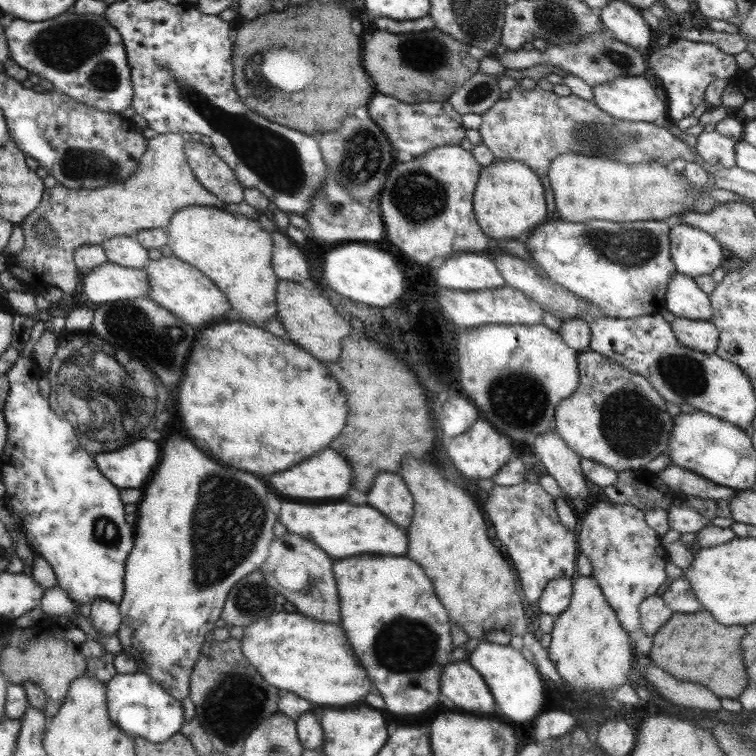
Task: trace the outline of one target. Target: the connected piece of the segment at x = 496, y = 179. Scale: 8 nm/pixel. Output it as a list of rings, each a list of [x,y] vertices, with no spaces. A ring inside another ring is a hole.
[[[494,160],[478,174],[472,194],[472,211],[481,232],[492,241],[522,240],[545,221],[544,188],[537,175],[523,163]]]

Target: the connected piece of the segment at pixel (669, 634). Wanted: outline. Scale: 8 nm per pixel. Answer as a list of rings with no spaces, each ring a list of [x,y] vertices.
[[[705,610],[691,616],[672,613],[669,622],[662,624],[652,636],[653,645],[647,655],[652,664],[673,678],[707,686],[717,698],[735,699],[747,686],[743,656],[739,652],[739,642],[743,636],[743,626],[721,626]]]

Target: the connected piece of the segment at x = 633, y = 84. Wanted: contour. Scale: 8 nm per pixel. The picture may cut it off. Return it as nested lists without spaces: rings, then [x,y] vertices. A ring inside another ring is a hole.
[[[620,76],[611,82],[598,84],[592,89],[593,102],[595,106],[616,118],[617,120],[628,120],[629,122],[647,122],[647,123],[663,123],[667,109],[666,101],[657,98],[655,94],[655,82],[647,82],[643,76]]]

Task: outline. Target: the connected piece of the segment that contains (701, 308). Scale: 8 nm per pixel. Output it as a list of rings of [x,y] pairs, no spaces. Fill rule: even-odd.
[[[671,273],[664,294],[664,309],[677,318],[689,320],[709,320],[710,300],[690,277],[681,273]]]

